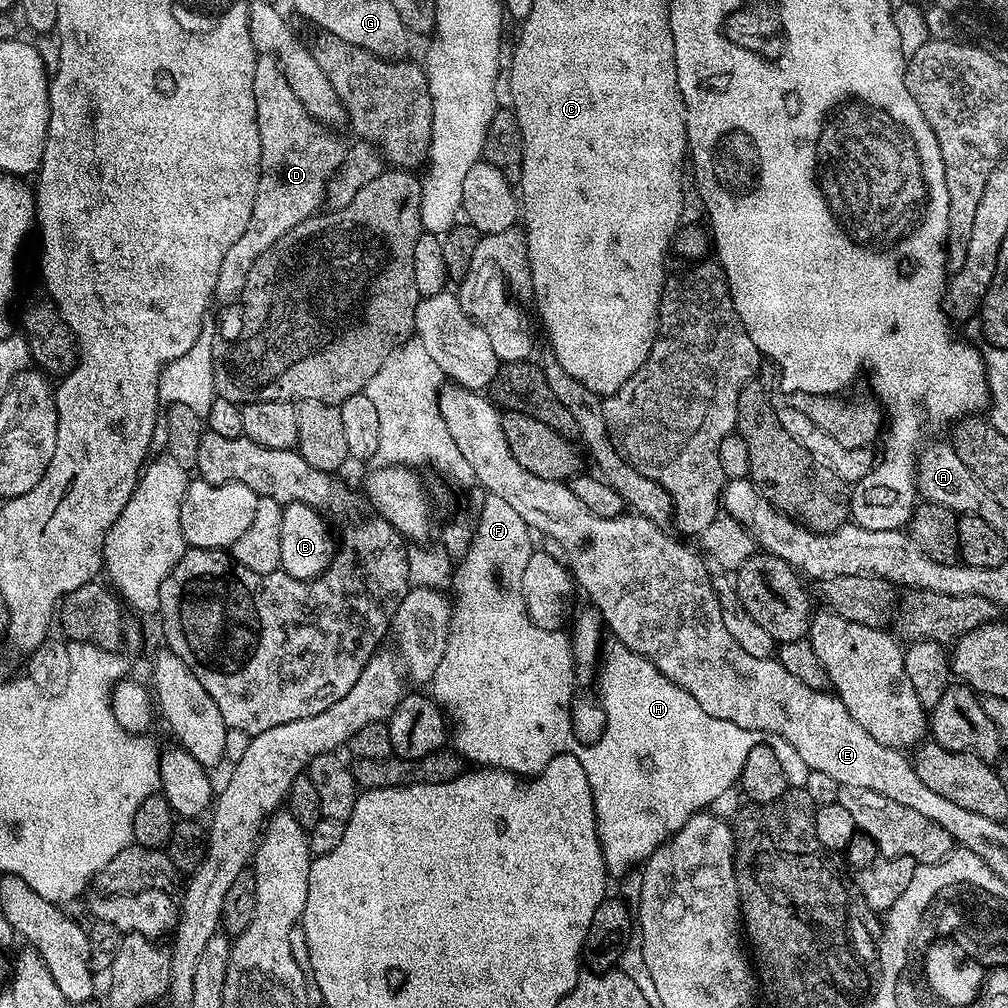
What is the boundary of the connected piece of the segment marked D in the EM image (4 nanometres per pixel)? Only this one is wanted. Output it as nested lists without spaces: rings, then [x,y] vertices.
[[[260,58],[256,61],[254,74],[254,106],[256,107],[256,121],[258,122],[258,142],[260,143],[260,177],[254,210],[250,214],[248,229],[226,250],[226,258],[222,258],[222,266],[218,270],[218,282],[215,295],[224,302],[239,297],[248,284],[248,275],[256,264],[259,256],[267,257],[272,247],[284,235],[295,233],[305,222],[311,221],[321,211],[328,195],[328,184],[342,166],[346,144],[343,144],[325,125],[317,123],[303,108],[302,102],[295,96],[281,72],[280,65],[275,59]]]

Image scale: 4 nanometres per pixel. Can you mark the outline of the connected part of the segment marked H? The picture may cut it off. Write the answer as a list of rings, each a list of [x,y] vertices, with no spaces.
[[[612,638],[603,645],[602,663],[599,665],[600,670],[600,708],[604,711],[604,733],[601,734],[600,740],[593,742],[589,748],[579,749],[578,755],[582,762],[582,770],[586,771],[586,778],[590,784],[592,791],[592,806],[596,815],[596,836],[600,839],[600,849],[604,855],[604,866],[609,877],[620,876],[623,872],[628,872],[632,867],[643,865],[648,857],[660,847],[670,840],[683,826],[686,821],[698,812],[705,811],[723,792],[728,792],[739,781],[740,771],[746,762],[746,754],[750,754],[750,750],[754,750],[754,746],[765,743],[765,733],[758,730],[742,730],[742,726],[734,726],[734,722],[726,722],[722,718],[714,718],[710,714],[706,714],[706,710],[702,710],[702,706],[698,706],[698,702],[694,702],[694,698],[690,698],[690,694],[686,694],[686,690],[682,690],[674,682],[667,680],[658,669],[653,666],[650,661],[642,654],[631,652],[621,640]]]

